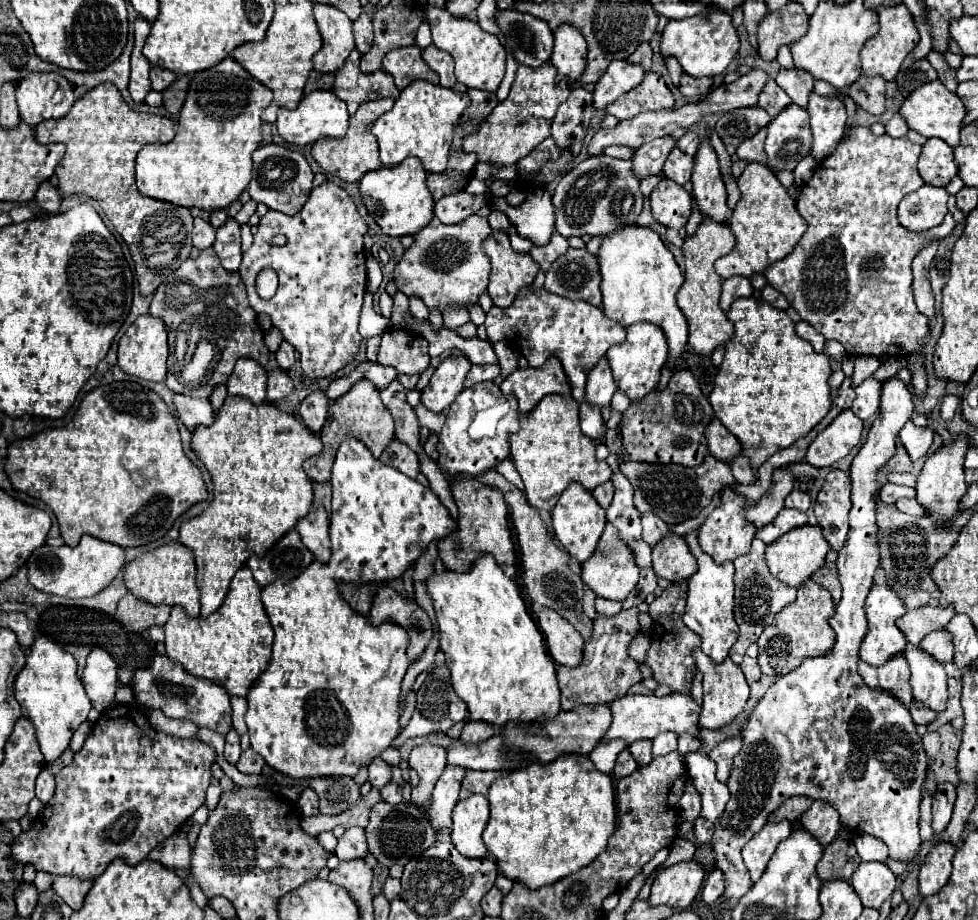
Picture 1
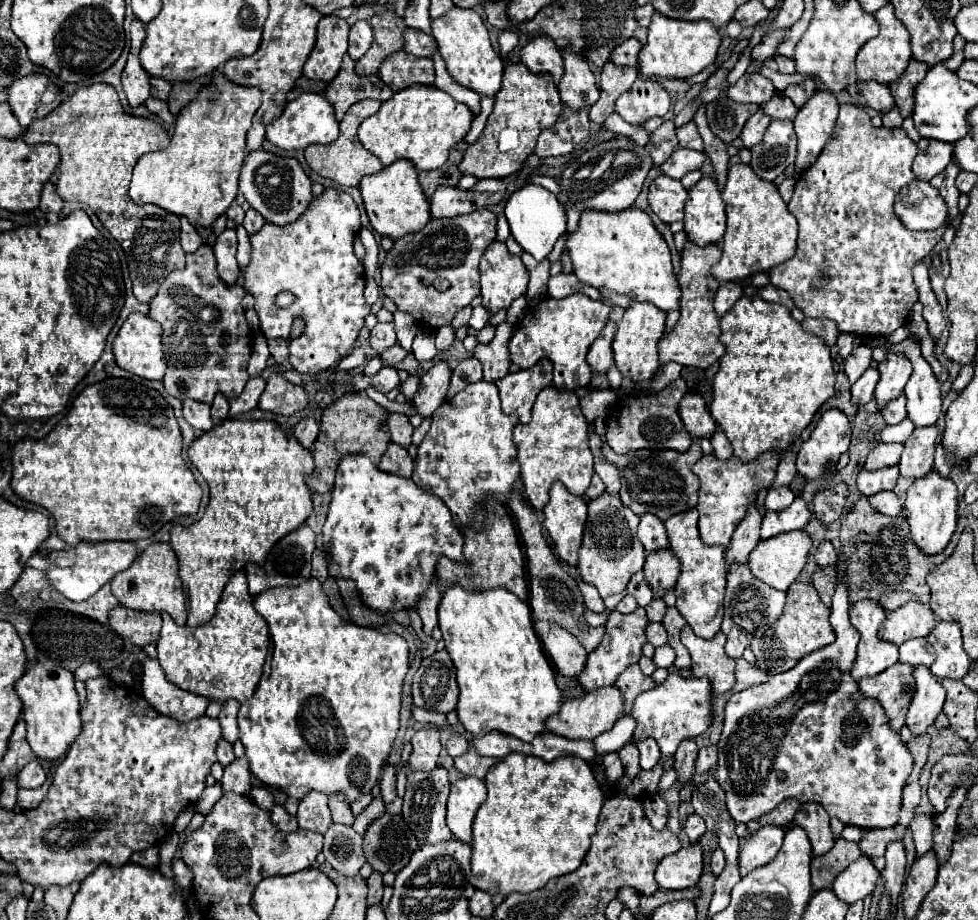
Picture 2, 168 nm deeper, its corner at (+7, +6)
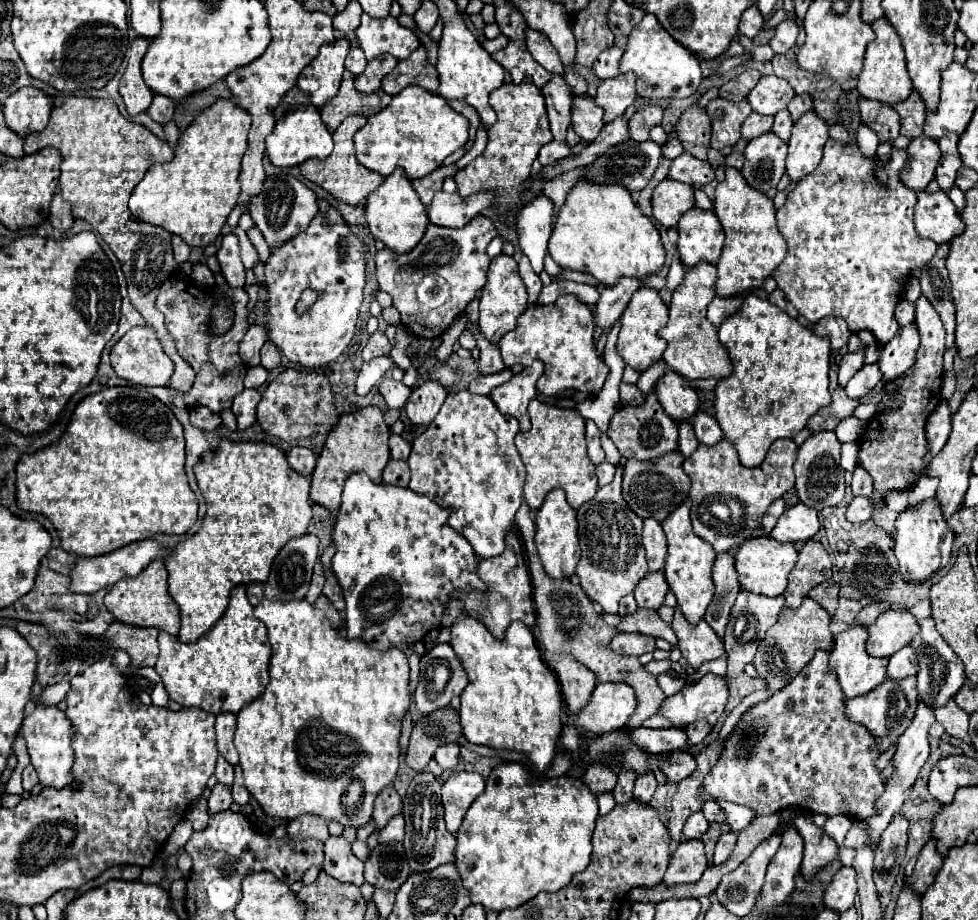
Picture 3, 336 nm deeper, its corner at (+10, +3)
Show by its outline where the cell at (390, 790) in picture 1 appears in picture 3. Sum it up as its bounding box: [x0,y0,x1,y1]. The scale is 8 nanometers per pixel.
[372,786,402,828]

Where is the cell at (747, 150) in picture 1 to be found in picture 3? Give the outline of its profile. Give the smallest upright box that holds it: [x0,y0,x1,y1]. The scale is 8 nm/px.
[740,112,772,140]

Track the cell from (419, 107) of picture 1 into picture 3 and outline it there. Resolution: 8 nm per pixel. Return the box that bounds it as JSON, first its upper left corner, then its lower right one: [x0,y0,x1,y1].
[356,86,468,180]

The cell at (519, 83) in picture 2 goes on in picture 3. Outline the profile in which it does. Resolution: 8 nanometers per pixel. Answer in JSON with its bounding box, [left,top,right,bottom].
[454,80,552,212]

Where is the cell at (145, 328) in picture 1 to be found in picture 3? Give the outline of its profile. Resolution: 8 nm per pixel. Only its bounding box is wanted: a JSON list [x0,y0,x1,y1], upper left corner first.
[110,326,174,386]

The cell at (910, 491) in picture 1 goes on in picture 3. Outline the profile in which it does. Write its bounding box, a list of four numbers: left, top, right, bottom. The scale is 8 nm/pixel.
[850,466,874,496]

